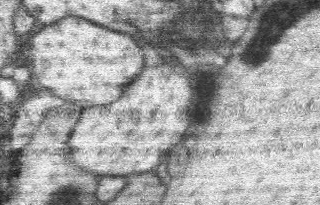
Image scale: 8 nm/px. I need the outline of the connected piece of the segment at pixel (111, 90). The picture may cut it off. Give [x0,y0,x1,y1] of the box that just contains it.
[26,17,145,108]

